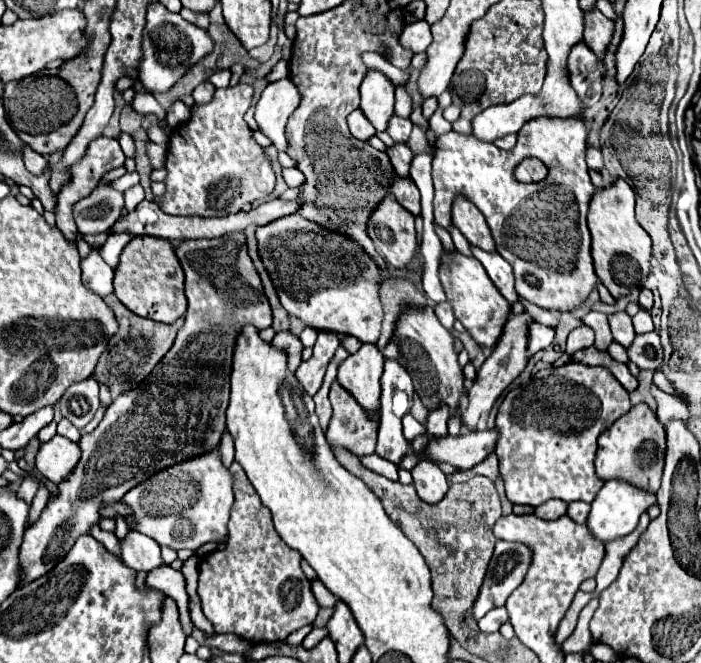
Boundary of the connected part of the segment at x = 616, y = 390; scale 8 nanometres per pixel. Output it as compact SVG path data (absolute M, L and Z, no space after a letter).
M574 361L562 367L548 367L548 375L534 377L528 385L508 391L496 415L496 455L500 459L500 475L506 485L508 501L532 507L538 507L548 499L592 503L604 485L594 473L594 455L598 449L596 439L604 429L608 429L608 425L628 413L630 407L632 403L628 399L628 391L608 369Z

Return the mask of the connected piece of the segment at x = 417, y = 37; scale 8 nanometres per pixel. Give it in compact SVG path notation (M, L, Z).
M416 21L416 23L410 23L402 29L402 33L398 35L398 41L402 47L410 49L412 53L420 53L424 51L430 41L432 41L432 35L430 35L430 25L426 21Z

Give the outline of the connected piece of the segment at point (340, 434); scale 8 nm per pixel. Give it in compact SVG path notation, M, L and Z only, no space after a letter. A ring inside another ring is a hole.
M338 381L330 387L330 401L334 415L326 429L328 443L332 447L344 447L358 457L374 453L380 419L372 419Z

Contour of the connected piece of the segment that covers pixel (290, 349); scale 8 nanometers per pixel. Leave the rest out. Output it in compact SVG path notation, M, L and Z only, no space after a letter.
M284 331L284 333L276 333L274 339L272 339L272 347L276 349L282 349L286 351L286 357L288 357L288 369L290 371L296 371L298 365L300 365L300 355L302 355L302 343L296 335Z

